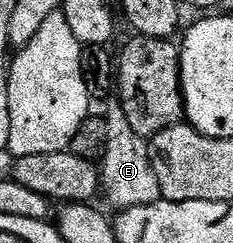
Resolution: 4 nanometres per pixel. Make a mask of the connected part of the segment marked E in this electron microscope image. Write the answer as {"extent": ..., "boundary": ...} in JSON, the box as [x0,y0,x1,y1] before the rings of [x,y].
{"extent":[99,104,160,212],"boundary":[[[113,104],[109,111],[104,111],[103,117],[107,123],[107,152],[99,163],[103,198],[118,206],[121,212],[160,201],[159,176],[155,176],[155,168],[151,164],[148,141],[131,128],[131,120],[127,120],[120,104]]]}

